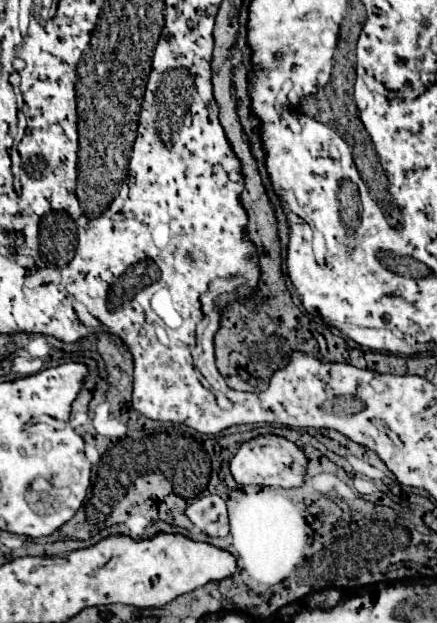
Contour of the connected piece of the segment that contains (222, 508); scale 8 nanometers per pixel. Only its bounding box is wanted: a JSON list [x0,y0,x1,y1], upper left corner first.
[184,495,229,536]

